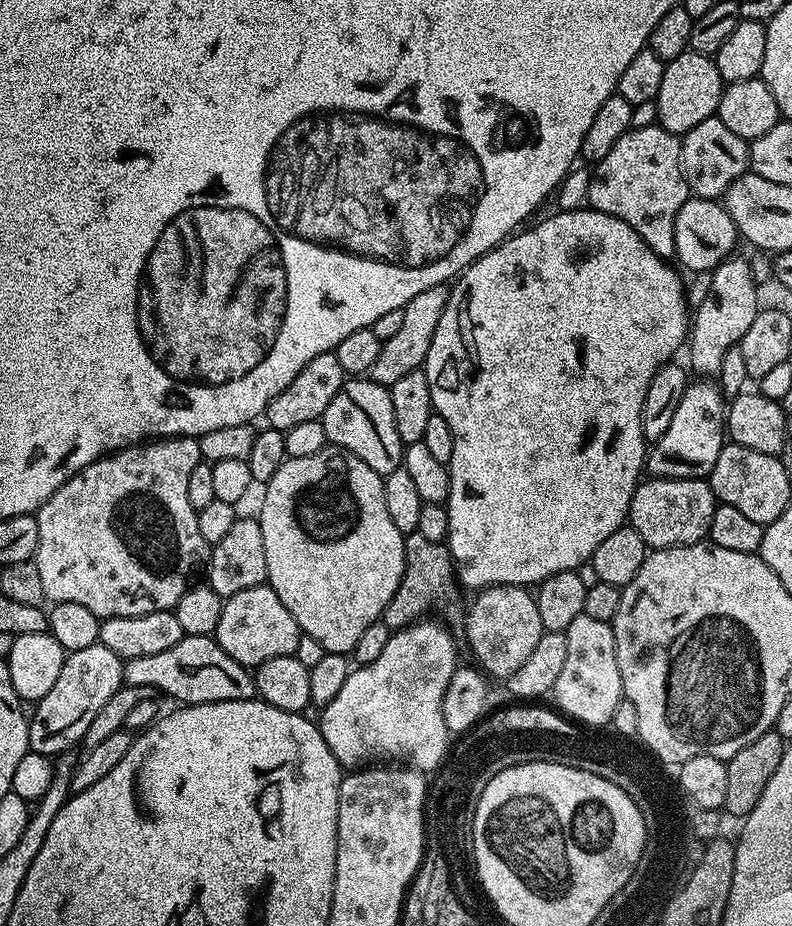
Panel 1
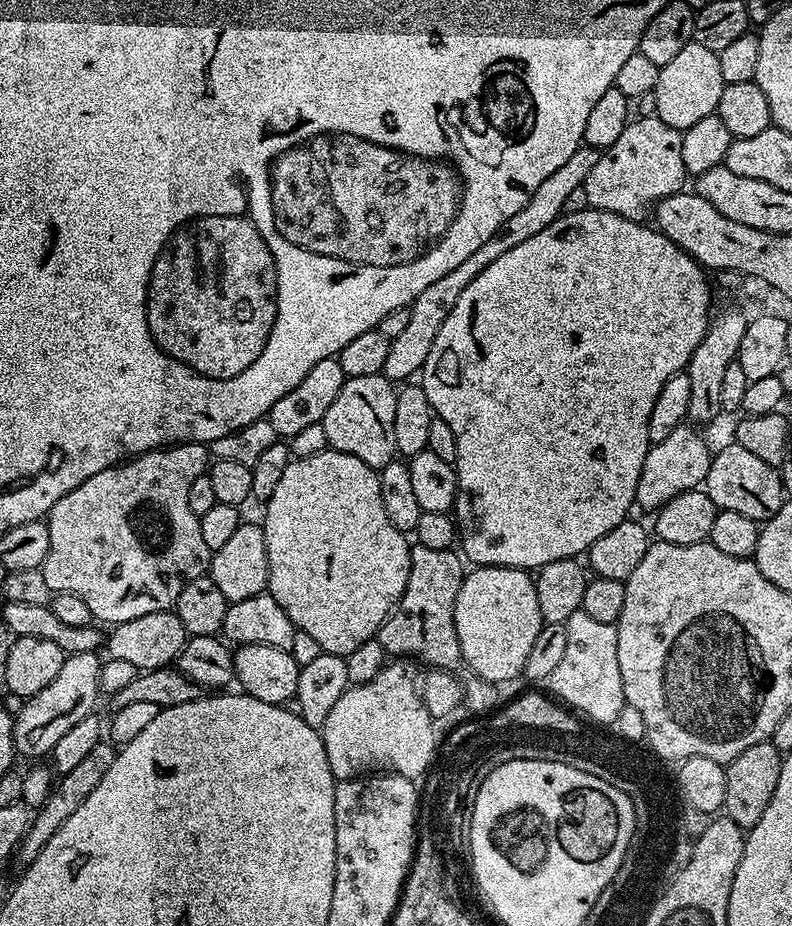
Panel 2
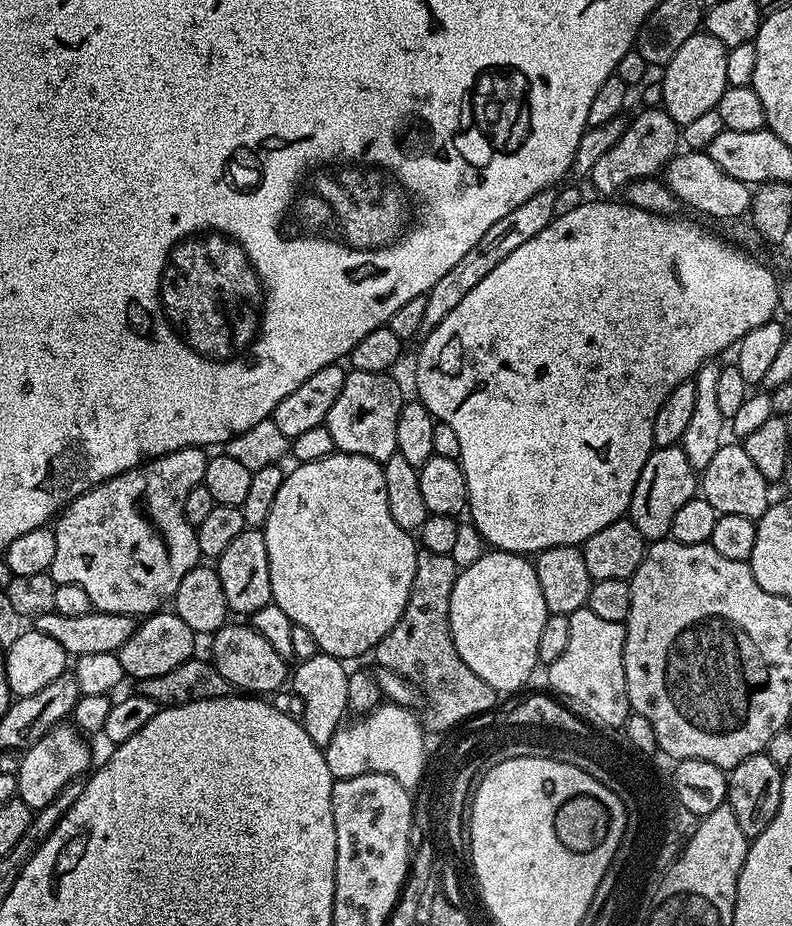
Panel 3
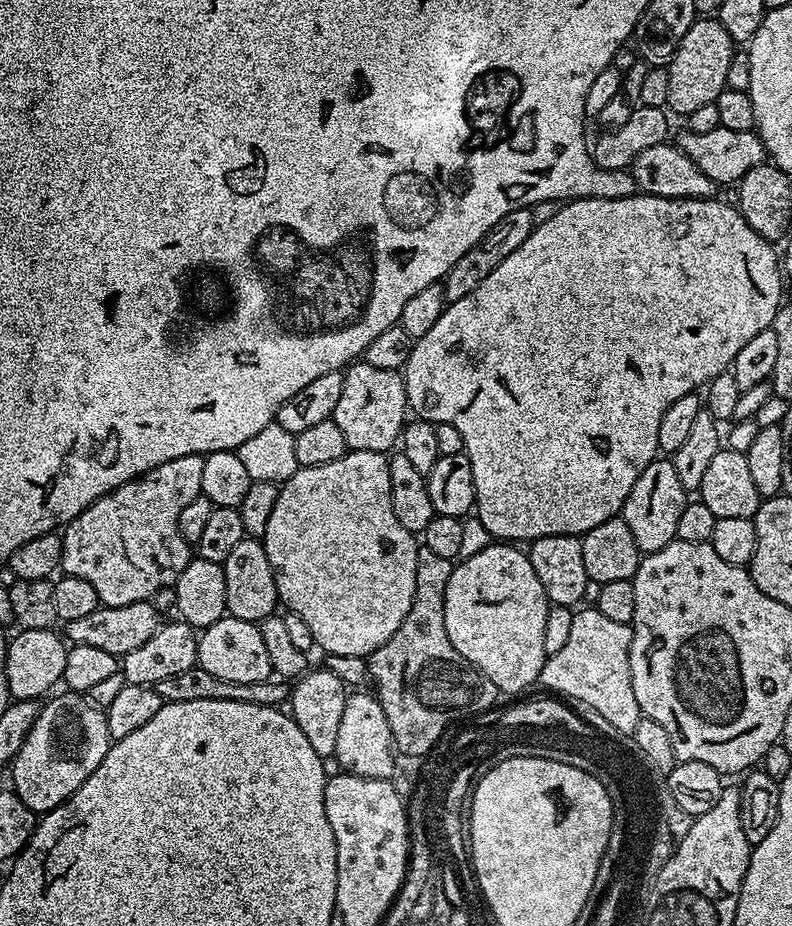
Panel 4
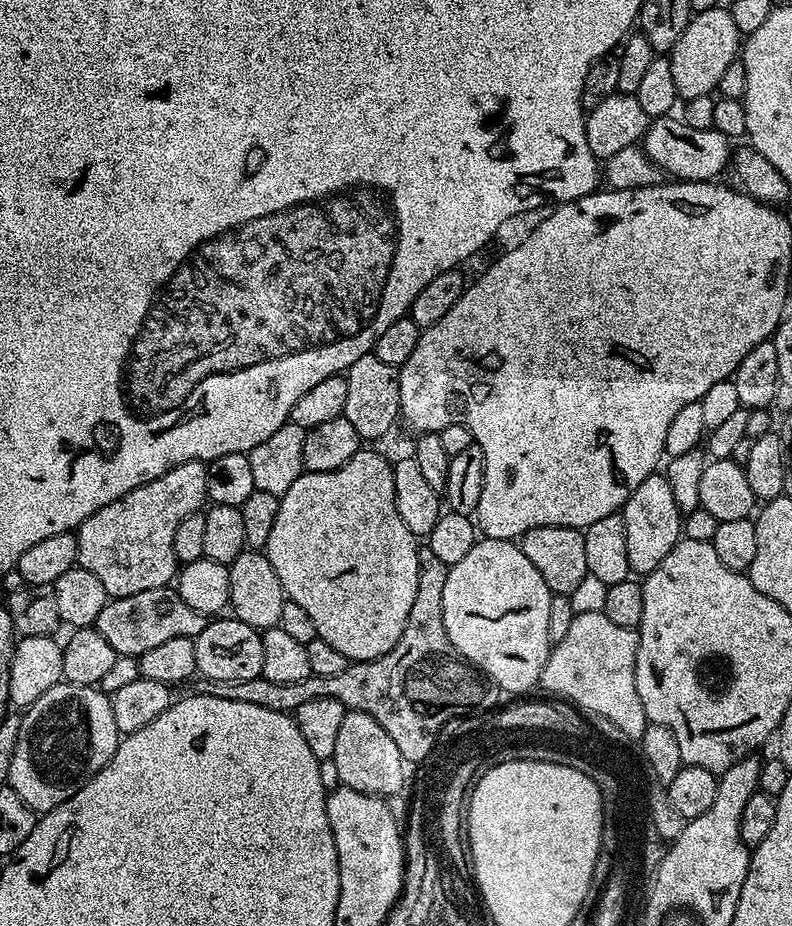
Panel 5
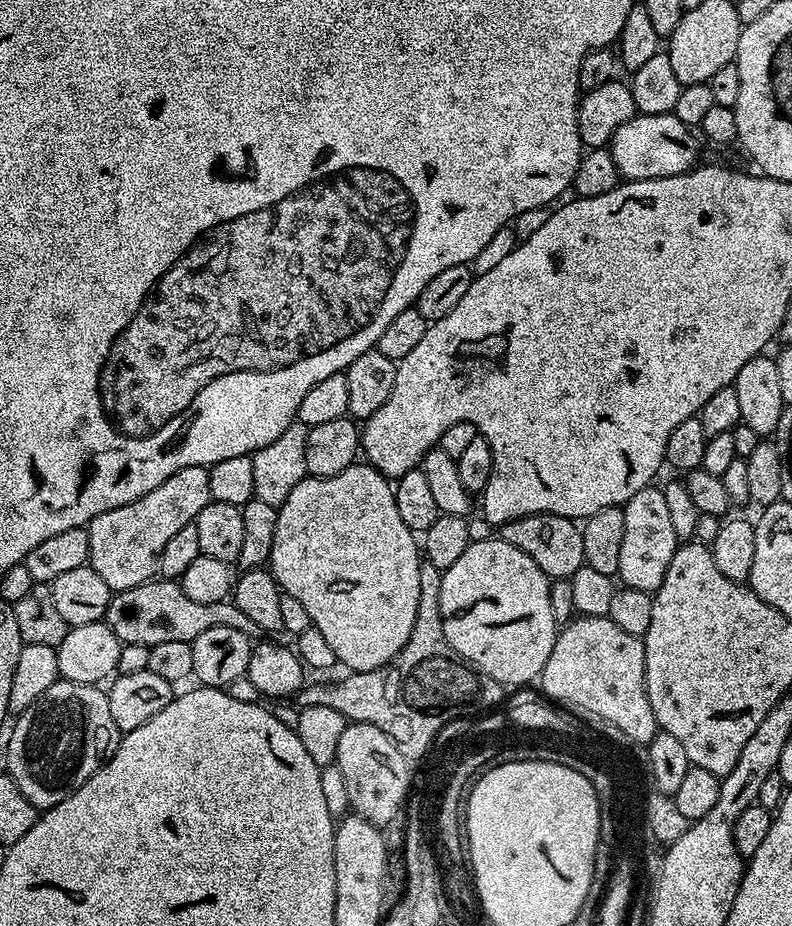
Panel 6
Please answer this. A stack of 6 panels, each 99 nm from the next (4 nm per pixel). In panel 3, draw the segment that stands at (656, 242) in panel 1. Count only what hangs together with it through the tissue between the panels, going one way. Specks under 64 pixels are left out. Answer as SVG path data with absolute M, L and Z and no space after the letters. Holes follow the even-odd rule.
M648 106L643 109L631 121L627 121L622 138L594 162L590 173L590 181L597 188L599 195L604 198L612 198L617 194L623 193L630 182L638 178L656 176L661 170L668 167L668 161L676 155L678 145L682 140L681 129L670 118L670 114L665 112L663 107Z

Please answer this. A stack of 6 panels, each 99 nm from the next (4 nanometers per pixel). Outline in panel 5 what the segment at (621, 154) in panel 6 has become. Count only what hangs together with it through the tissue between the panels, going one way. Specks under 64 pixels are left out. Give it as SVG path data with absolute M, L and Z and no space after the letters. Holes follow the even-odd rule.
M675 115L657 116L651 121L644 135L642 147L644 155L654 161L661 170L668 172L669 177L681 180L710 180L715 181L716 176L723 168L730 164L730 141L728 137L715 128L694 130L694 126L686 126L682 118L675 120Z

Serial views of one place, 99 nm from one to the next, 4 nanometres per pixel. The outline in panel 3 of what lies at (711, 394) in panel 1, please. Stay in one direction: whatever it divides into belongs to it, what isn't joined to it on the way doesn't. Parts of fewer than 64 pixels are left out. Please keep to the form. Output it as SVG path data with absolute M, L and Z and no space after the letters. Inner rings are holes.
M653 447L632 491L631 522L638 530L638 534L644 536L645 541L663 540L671 533L674 514L678 514L679 508L694 499L697 492L697 469L690 466L690 458L686 458L681 448Z

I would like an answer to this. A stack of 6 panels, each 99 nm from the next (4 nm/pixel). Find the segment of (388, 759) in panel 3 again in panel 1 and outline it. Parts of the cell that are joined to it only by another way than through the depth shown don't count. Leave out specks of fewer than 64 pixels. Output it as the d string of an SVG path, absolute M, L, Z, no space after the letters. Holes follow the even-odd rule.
M421 618L414 624L395 629L390 642L386 642L386 650L382 650L374 662L353 667L334 702L323 705L321 712L324 713L318 719L318 727L341 769L356 770L373 762L387 761L384 759L389 756L392 759L389 761L415 768L417 772L432 774L449 755L450 733L446 718L442 718L442 698L458 666L456 640L439 619L432 619Z

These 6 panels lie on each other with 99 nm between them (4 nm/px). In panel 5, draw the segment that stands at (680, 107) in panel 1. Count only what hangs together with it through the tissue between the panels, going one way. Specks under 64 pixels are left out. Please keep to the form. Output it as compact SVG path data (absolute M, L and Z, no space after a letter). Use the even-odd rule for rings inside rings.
M721 6L695 13L686 30L682 30L682 38L678 38L668 56L677 97L686 101L690 98L712 96L719 89L726 66L738 59L741 48L740 31L738 26L734 26L734 18L727 7Z

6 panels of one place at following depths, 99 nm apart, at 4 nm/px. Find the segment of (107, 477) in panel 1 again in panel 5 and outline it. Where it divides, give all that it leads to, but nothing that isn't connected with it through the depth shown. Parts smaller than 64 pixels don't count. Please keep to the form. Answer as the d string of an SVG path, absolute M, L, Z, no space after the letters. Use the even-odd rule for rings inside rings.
M191 460L182 462L162 478L154 478L154 482L146 482L146 486L138 486L138 490L130 490L122 498L110 502L110 506L102 506L90 518L86 518L80 524L75 533L78 542L77 565L90 574L95 574L98 582L106 589L109 598L125 596L126 594L139 594L142 590L154 590L155 588L166 588L173 583L178 572L178 561L174 554L174 530L190 514L201 511L208 500L206 490L206 474L208 465L203 460Z

